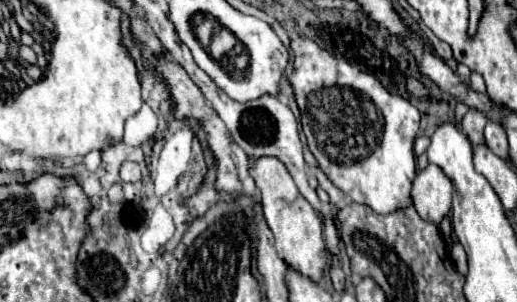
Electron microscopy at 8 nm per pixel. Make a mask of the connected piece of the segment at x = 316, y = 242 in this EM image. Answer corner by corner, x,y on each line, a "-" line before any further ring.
261,157
257,159
255,167
251,169
251,177
255,179
257,187
261,189
263,201
263,215
267,219
269,229
275,237
275,249
279,257
303,277
309,277
315,283
321,283
325,269
327,269
327,247
321,237
321,219
309,201
299,193
293,177
285,169
285,165
275,157

